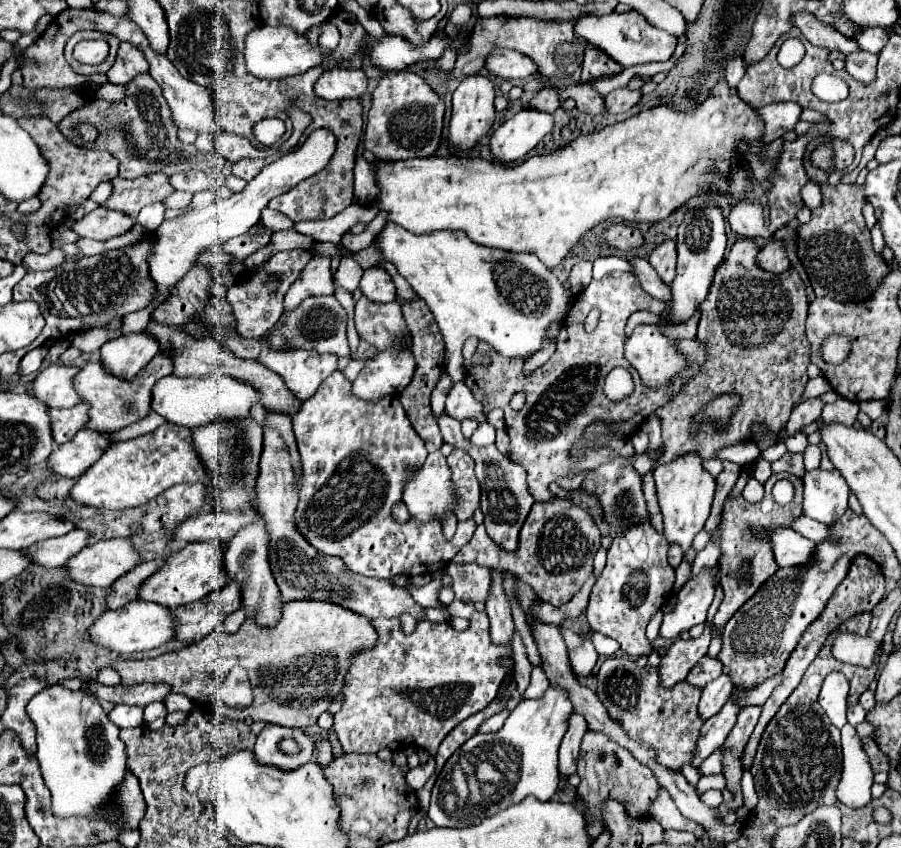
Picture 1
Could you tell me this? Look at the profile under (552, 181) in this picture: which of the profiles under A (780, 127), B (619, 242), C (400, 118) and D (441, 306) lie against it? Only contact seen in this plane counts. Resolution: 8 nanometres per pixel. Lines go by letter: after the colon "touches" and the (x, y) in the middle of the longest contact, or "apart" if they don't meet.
A: touches (762, 125)
B: touches (624, 222)
C: touches (397, 159)
D: touches (472, 241)

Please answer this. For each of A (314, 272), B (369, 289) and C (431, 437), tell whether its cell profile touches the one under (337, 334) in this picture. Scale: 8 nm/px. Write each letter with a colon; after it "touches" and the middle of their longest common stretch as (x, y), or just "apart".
A: touches (306, 298)
B: apart
C: apart

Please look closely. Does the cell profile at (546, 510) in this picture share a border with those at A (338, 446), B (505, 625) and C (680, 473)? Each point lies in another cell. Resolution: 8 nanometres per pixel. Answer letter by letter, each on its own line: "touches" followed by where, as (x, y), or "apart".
A: touches (466, 543)
B: touches (498, 568)
C: apart

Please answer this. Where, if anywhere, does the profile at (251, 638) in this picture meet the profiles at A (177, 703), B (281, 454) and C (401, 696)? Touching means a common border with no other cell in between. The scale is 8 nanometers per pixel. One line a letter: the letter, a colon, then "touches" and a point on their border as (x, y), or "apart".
A: touches (186, 697)
B: touches (332, 603)
C: touches (360, 650)

